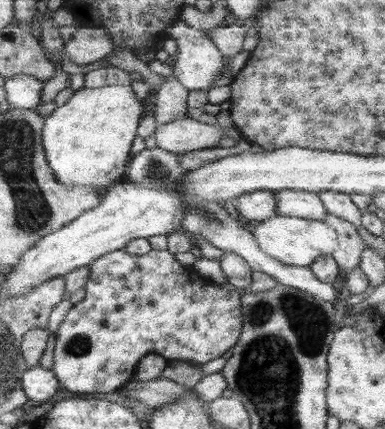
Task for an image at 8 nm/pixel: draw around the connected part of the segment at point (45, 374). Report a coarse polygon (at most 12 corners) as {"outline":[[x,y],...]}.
{"outline":[[42,365],[24,377],[35,404],[49,402],[59,392],[56,372]]}

